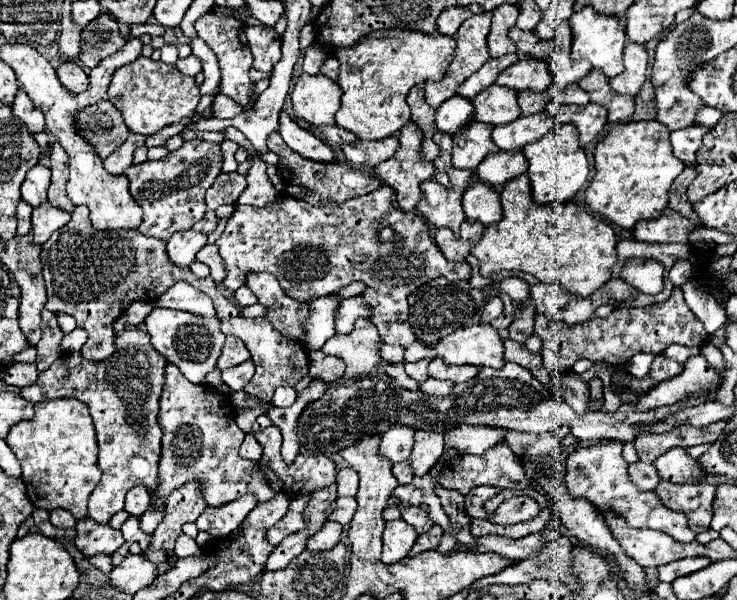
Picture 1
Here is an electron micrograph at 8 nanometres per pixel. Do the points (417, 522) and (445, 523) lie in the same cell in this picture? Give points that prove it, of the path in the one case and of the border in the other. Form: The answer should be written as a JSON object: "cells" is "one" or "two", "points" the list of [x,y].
{"cells":"two","points":[[400,503],[409,504],[412,506],[423,505],[425,509],[427,509],[427,519],[430,519],[433,522],[433,525]]}

